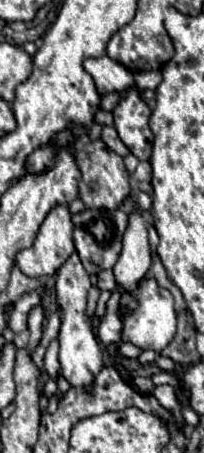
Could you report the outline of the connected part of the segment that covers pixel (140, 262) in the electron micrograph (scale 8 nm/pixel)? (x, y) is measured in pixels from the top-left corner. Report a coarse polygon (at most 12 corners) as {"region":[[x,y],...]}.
{"region":[[129,215],[123,251],[113,267],[121,291],[135,287],[151,265],[145,219]]}

